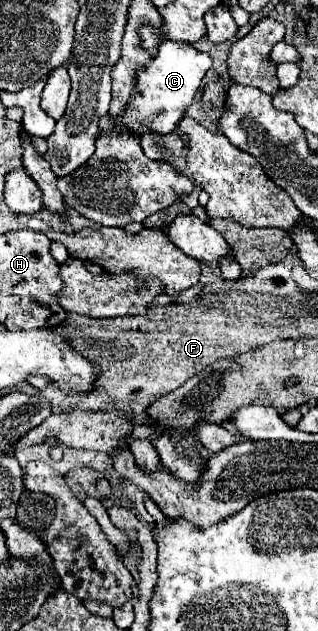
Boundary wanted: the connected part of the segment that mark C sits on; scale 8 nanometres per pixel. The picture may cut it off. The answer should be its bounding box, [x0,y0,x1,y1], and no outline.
[125,41,213,133]

